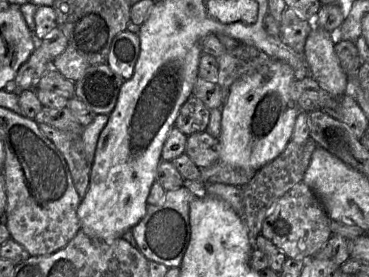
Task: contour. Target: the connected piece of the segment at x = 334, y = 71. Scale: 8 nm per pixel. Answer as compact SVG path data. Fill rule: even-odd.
M312 24L312 31L305 44L305 58L310 76L332 97L345 95L348 76L342 69L335 54L331 32Z

